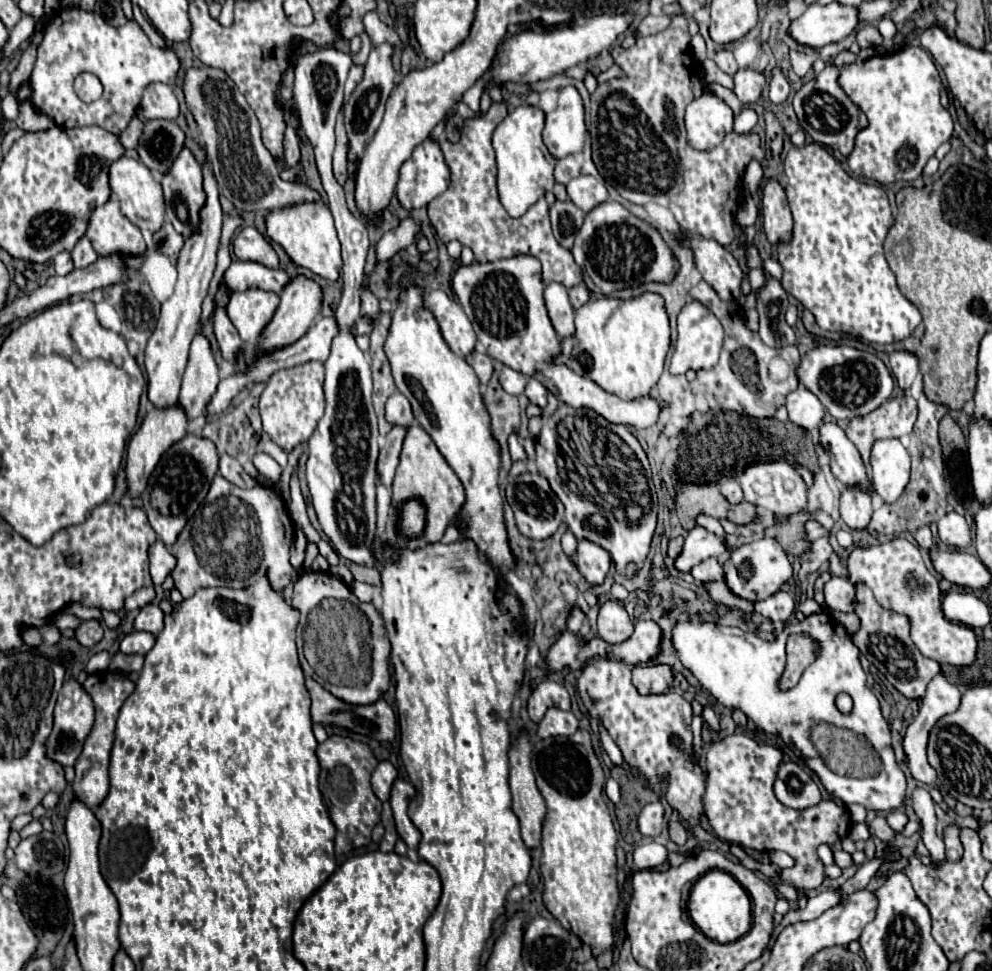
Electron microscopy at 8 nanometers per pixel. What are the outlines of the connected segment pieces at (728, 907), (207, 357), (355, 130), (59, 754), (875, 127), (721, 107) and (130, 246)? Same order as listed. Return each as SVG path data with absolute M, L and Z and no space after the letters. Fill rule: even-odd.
M707 870L703 876L699 876L699 880L691 888L687 910L689 910L689 916L691 916L693 924L697 926L697 930L701 934L705 934L707 938L721 942L721 944L735 942L751 926L749 896L743 890L743 886L725 870Z
M197 332L191 342L189 364L183 374L183 386L179 392L179 406L185 410L187 420L193 422L199 416L207 414L207 406L217 392L219 376L217 364L211 354L211 346L207 338Z
M385 42L381 46L377 46L373 50L373 54L369 54L369 60L365 64L365 76L363 76L363 82L355 88L355 92L351 94L349 102L345 104L345 128L347 128L347 136L349 136L349 154L347 154L347 160L349 160L349 174L355 174L357 166L355 166L355 160L359 156L363 156L363 150L365 150L365 144L375 136L381 120L383 120L383 112L385 112L385 104L387 104L387 98L395 86L395 80L397 80L397 74L391 66L391 58L393 58L393 52L395 52L395 46L391 42Z
M67 680L59 692L59 700L55 706L55 722L53 722L53 730L45 742L45 752L47 758L61 764L61 766L75 766L85 738L89 736L91 728L93 728L95 716L93 716L93 704L91 698L87 696L87 692L83 692L83 688L75 682L75 680Z
M911 46L911 48L905 48L905 50L897 52L897 54L889 54L889 56L871 56L871 58L867 58L867 60L863 60L861 64L845 64L845 66L841 66L839 72L841 72L841 74L839 74L839 86L841 86L843 92L851 98L851 102L867 116L867 126L861 128L861 130L857 132L857 136L855 136L855 148L853 148L853 152L851 152L849 158L847 158L847 164L849 164L851 172L853 172L857 178L875 180L875 182L879 182L879 184L891 184L891 182L895 182L897 178L899 178L899 182L917 180L917 178L923 174L923 168L925 168L927 160L935 154L935 150L937 150L943 142L949 142L949 138L951 138L951 134L953 134L953 120L951 120L949 112L947 112L947 110L941 106L941 102L939 102L941 76L939 76L939 72L937 72L937 66L935 66L931 54L929 54L927 50L923 50L923 48Z
M715 94L695 98L685 112L687 138L699 150L711 150L733 130L733 110Z
M111 194L111 198L103 206L93 210L85 236L91 240L99 256L115 252L143 254L147 250L141 230L121 214L115 194Z

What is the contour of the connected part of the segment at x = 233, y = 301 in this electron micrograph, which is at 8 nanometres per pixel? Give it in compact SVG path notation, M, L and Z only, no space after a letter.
M249 288L245 292L231 292L227 314L245 344L257 342L261 330L271 320L277 304L279 296L273 292L257 288Z

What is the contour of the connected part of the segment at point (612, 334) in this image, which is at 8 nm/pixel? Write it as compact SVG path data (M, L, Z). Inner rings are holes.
M645 292L641 296L635 296L631 300L619 300L619 298L599 298L589 300L575 312L575 328L577 332L571 338L571 356L561 358L561 352L553 358L555 364L565 364L579 376L591 378L595 384L599 384L603 390L613 392L625 400L633 400L639 396L647 396L649 390L657 384L663 364L671 347L671 331L669 316L665 312L665 302L659 294ZM615 314L615 330L605 330L605 324Z

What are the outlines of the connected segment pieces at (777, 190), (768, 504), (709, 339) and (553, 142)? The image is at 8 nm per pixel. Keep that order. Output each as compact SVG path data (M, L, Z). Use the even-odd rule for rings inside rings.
M767 180L763 186L763 228L767 240L777 246L781 242L791 242L793 238L793 218L787 208L785 190L777 180Z
M771 462L771 464L755 464L749 466L747 470L743 470L739 474L739 482L741 488L745 492L745 500L771 510L777 516L791 516L791 514L799 514L807 508L807 484L801 478L801 474L789 466L787 462Z
M697 300L687 302L677 318L677 330L679 330L679 336L675 342L675 352L673 352L671 362L669 362L669 372L673 376L685 374L687 370L713 368L717 364L719 352L723 346L723 326L715 318L715 314L709 312L709 308L705 308Z
M565 86L559 90L557 108L547 114L543 142L555 158L563 158L583 150L585 132L583 100L575 86Z

